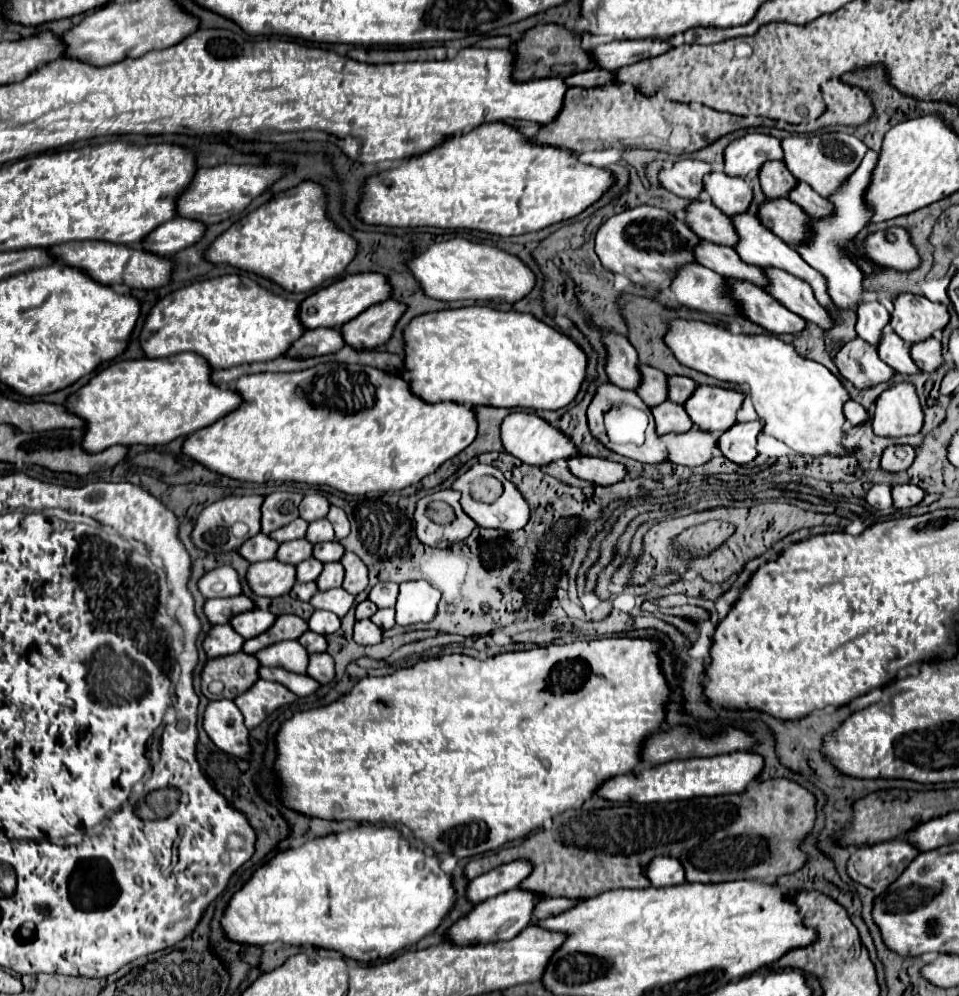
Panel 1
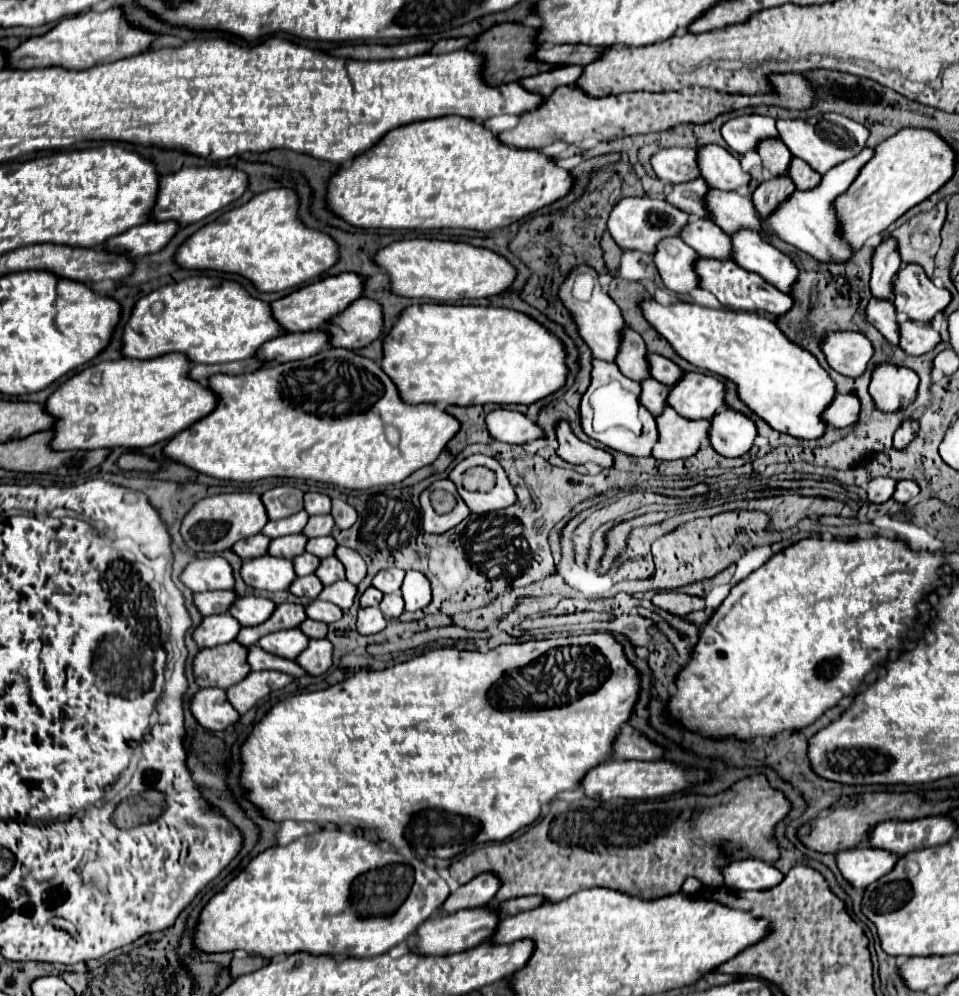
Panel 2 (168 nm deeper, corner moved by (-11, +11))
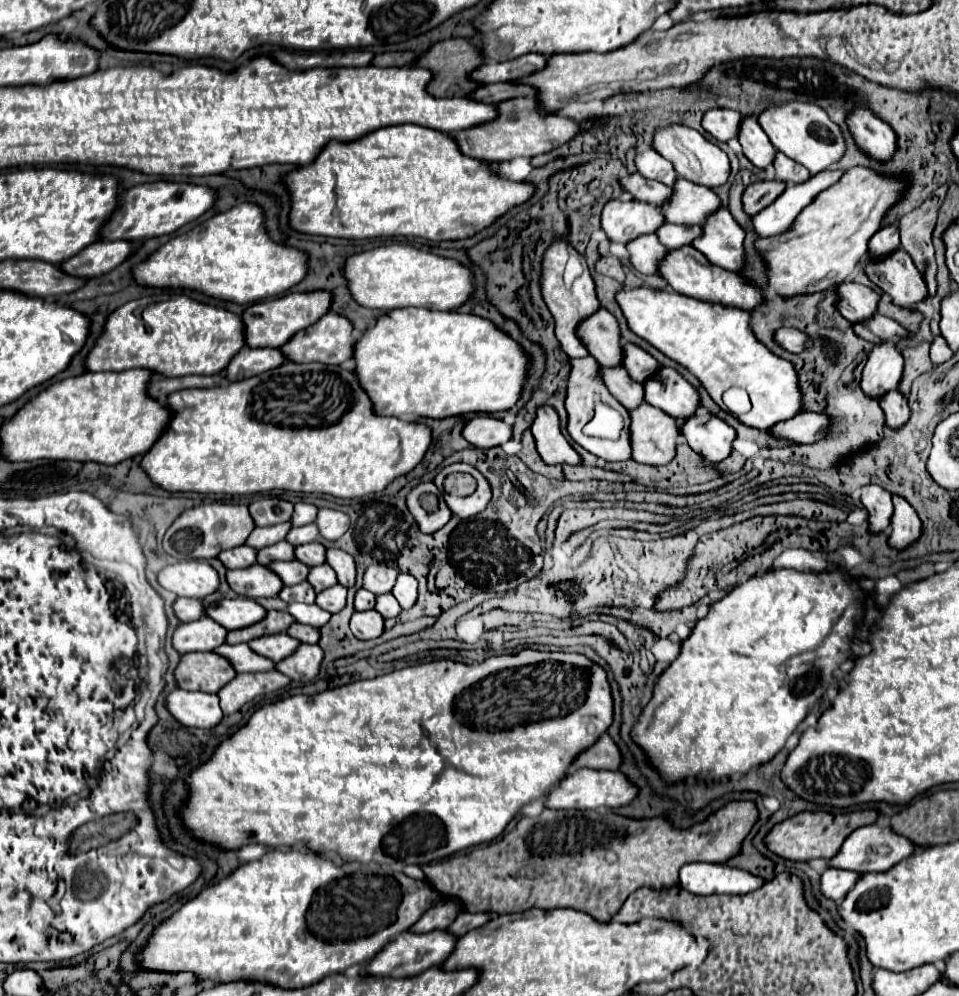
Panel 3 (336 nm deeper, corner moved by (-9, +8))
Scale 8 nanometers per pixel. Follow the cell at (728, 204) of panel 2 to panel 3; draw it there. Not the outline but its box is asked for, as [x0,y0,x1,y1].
[663,179,721,225]

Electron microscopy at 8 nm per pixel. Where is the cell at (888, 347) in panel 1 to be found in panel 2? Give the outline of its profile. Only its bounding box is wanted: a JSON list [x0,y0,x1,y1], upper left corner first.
[867,296,899,344]

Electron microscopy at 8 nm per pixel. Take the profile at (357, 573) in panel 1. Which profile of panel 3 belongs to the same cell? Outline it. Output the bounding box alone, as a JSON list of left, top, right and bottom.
[327,549,357,587]

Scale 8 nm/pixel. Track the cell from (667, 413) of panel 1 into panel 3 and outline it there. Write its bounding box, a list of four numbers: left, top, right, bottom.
[601,367,645,409]

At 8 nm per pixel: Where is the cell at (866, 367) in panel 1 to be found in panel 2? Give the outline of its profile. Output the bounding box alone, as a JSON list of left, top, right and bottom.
[821,332,873,376]

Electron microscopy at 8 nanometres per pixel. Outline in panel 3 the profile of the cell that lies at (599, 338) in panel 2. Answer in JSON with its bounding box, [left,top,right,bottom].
[541,241,601,357]

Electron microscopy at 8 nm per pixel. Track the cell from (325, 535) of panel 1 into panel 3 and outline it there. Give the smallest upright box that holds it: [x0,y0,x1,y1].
[289,523,319,545]

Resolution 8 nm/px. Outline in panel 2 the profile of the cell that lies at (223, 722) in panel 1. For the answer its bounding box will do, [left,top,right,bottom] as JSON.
[189,688,239,730]

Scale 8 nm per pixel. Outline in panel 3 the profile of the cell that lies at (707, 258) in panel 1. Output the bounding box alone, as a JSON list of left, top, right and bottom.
[657,223,703,249]

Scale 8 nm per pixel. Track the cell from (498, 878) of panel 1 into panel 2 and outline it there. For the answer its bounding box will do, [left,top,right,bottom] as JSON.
[443,874,499,912]

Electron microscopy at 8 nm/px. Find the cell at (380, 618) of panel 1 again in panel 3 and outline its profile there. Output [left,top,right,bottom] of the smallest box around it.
[375,593,401,619]

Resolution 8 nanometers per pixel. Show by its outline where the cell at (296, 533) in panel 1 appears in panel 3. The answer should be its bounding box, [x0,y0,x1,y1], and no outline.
[245,521,293,549]

